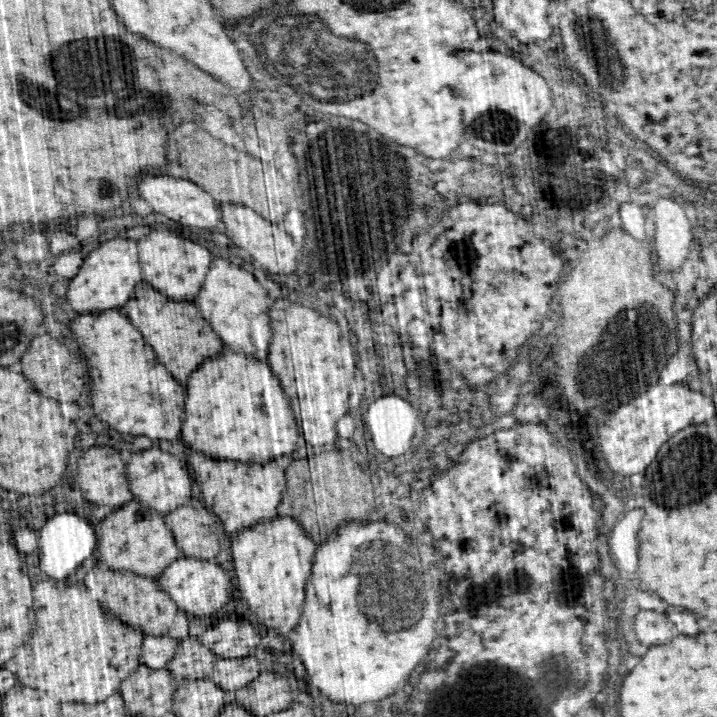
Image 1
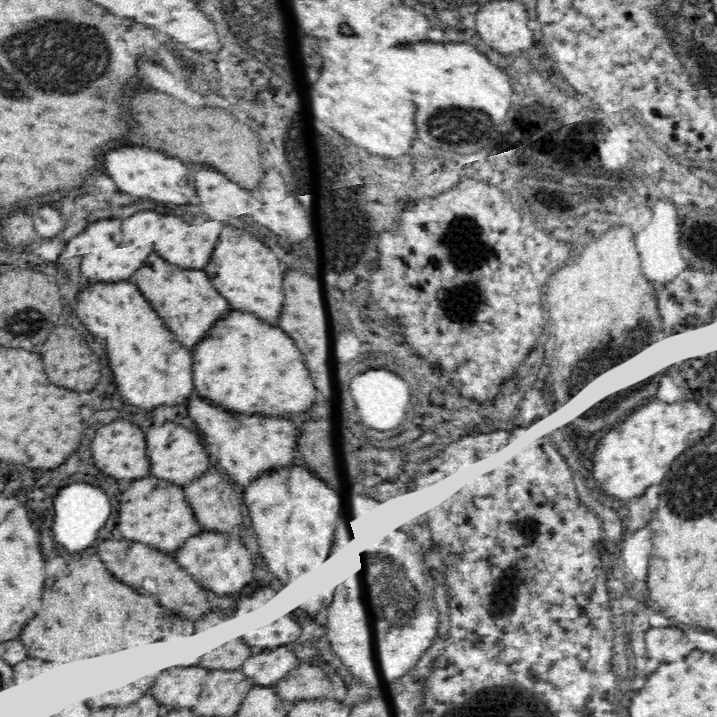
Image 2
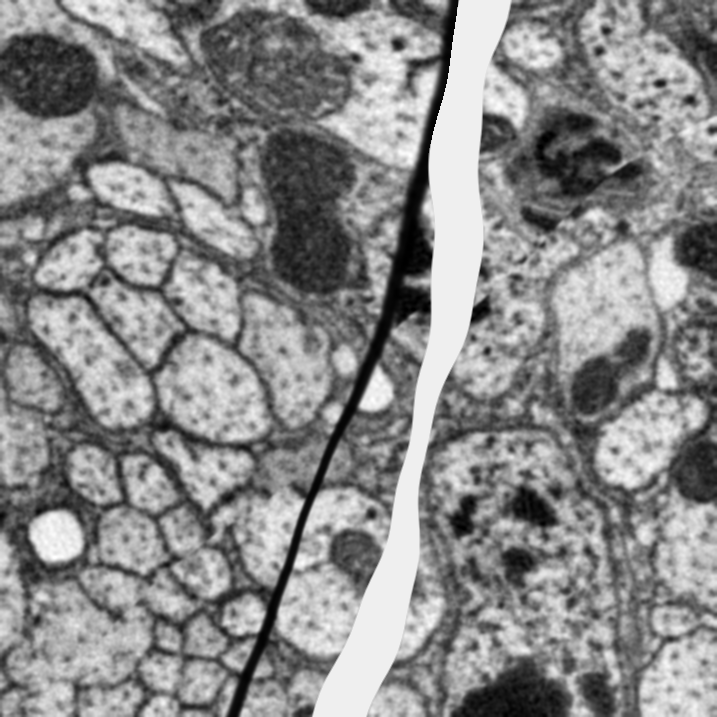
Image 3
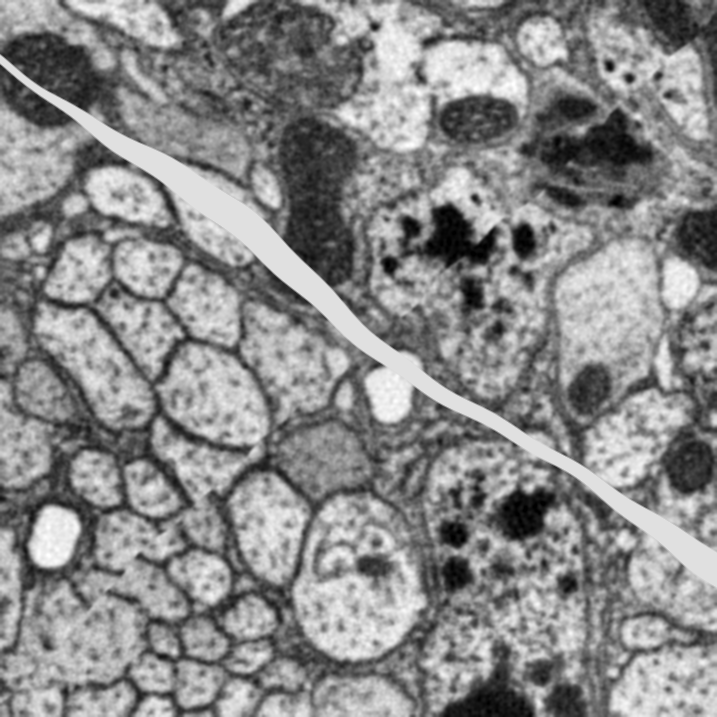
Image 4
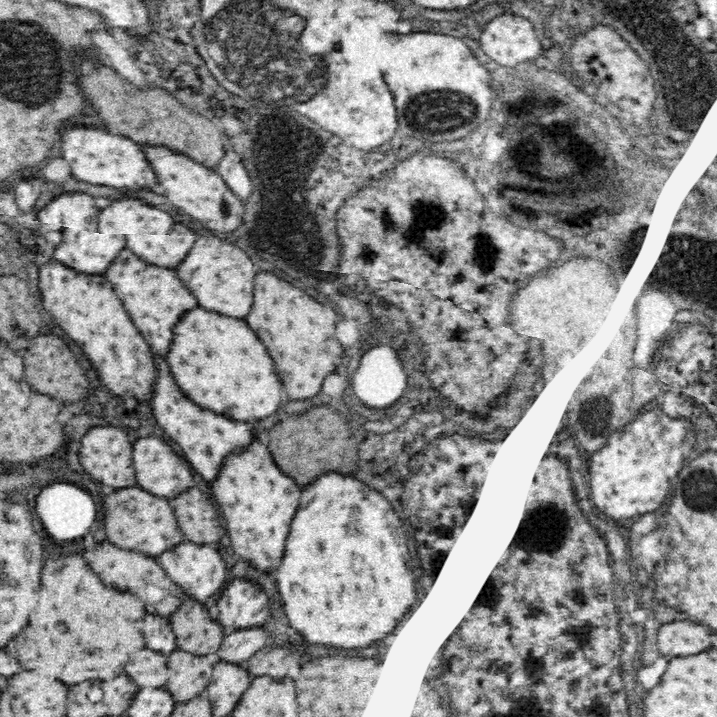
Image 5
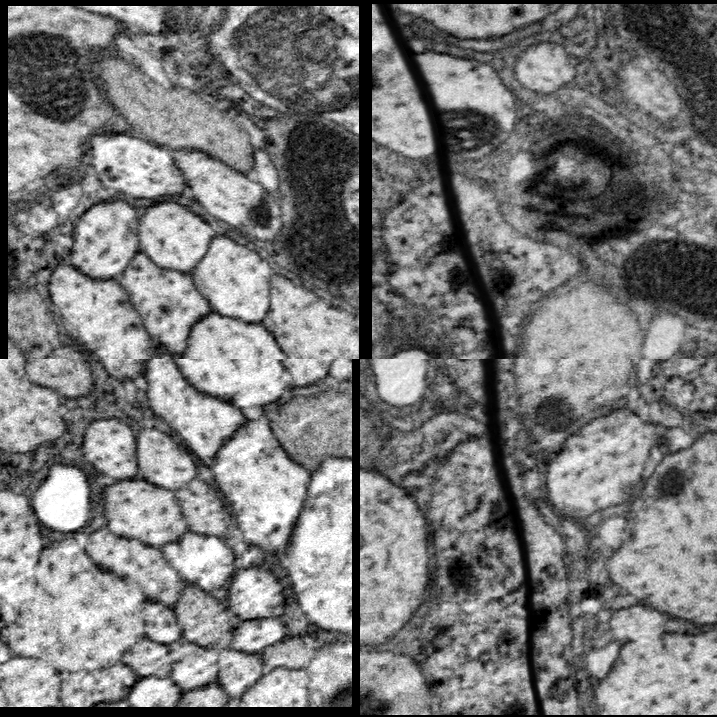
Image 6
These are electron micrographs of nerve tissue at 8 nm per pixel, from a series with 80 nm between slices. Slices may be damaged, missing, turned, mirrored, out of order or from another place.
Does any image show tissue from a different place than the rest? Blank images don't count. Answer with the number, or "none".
none

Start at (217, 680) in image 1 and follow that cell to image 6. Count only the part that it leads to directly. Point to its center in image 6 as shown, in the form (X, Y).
(253, 637)

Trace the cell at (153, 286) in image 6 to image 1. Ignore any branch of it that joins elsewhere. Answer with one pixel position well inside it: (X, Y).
(182, 340)

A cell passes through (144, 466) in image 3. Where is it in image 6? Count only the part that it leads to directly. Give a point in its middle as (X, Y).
(160, 462)

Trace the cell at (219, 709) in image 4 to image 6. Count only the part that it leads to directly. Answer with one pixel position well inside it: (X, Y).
(238, 673)

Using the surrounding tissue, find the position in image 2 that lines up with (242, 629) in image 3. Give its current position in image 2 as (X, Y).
(270, 637)

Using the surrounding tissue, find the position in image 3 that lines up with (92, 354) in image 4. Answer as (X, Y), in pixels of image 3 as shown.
(83, 339)

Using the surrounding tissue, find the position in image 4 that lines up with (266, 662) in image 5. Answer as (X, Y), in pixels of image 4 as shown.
(280, 670)

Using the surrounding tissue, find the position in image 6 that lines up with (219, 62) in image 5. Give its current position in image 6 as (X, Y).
(255, 70)

